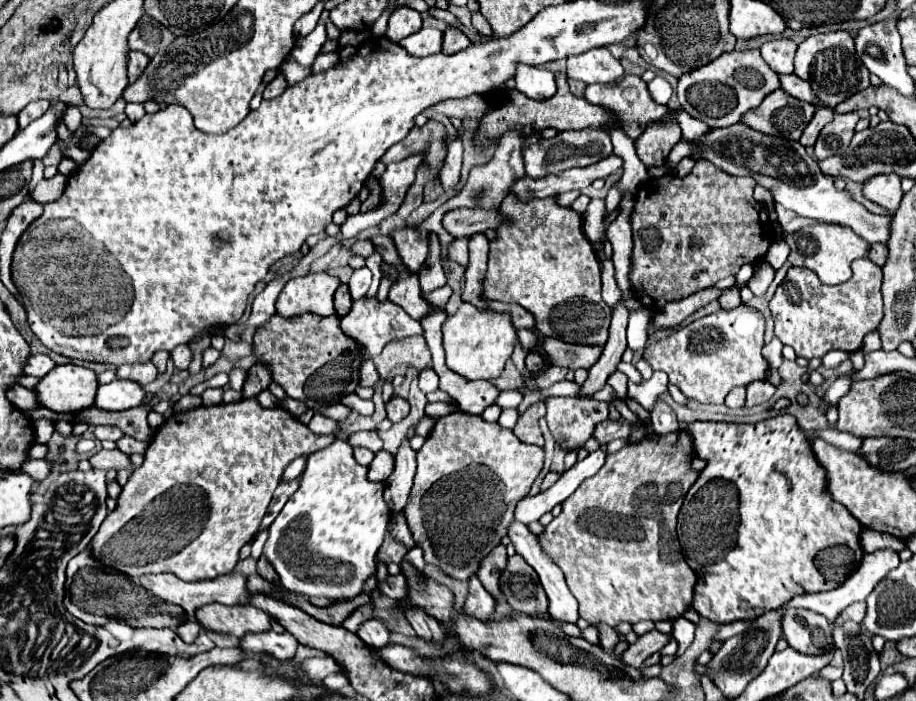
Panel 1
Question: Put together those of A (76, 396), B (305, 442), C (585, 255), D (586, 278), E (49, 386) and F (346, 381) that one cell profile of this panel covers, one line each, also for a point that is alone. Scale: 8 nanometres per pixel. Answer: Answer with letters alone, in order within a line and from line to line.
A E
B
C D
F

